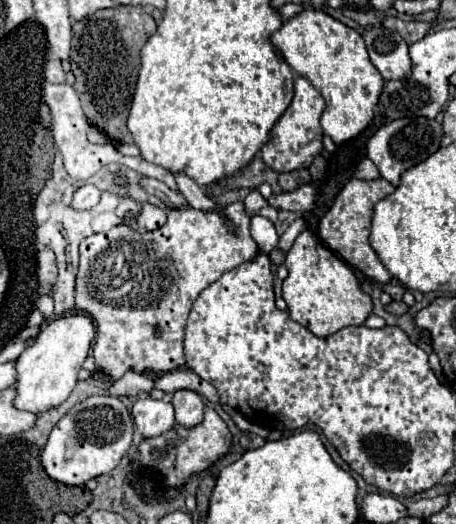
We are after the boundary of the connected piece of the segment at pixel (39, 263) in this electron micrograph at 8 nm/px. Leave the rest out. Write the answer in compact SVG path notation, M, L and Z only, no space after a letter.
M44 246L42 250L36 252L36 267L38 280L38 296L42 294L54 294L56 278L58 278L58 268L56 268L56 256L54 252Z

